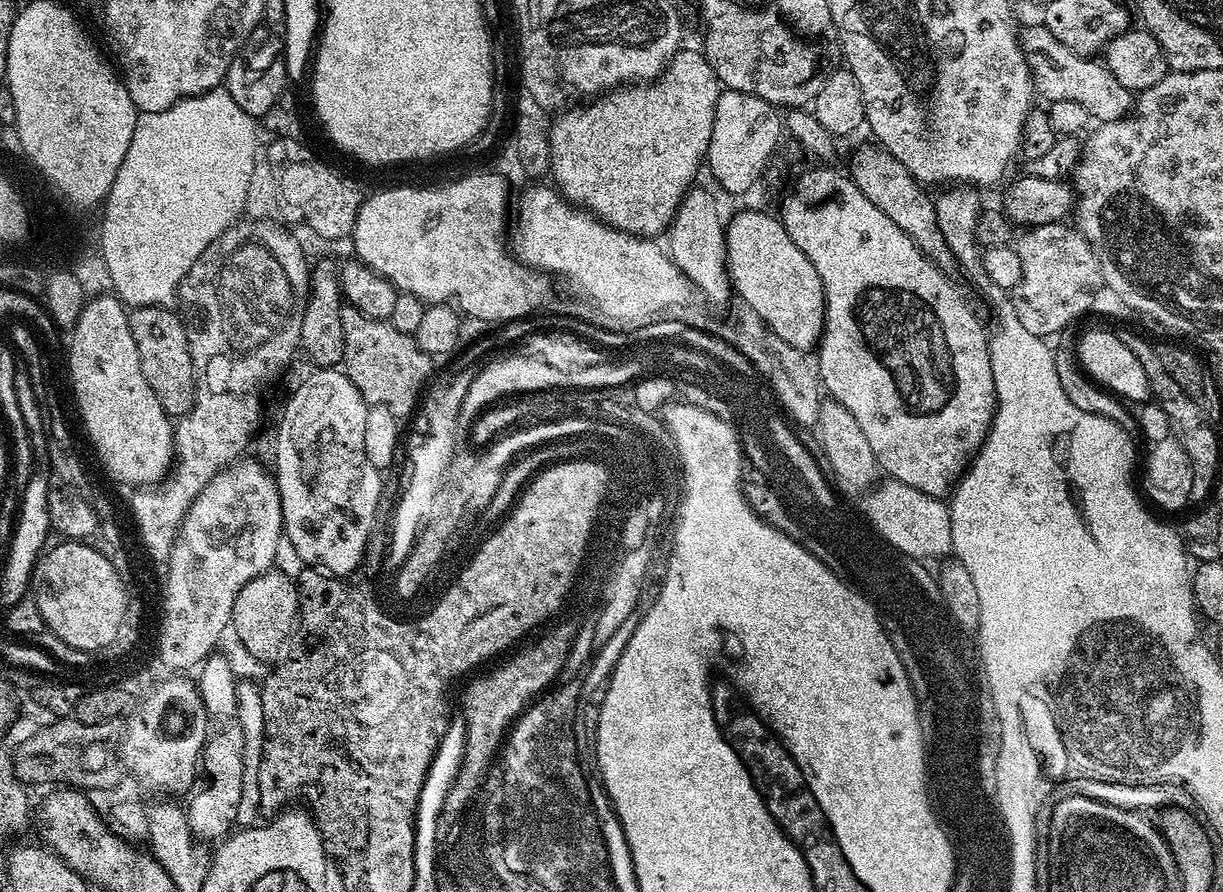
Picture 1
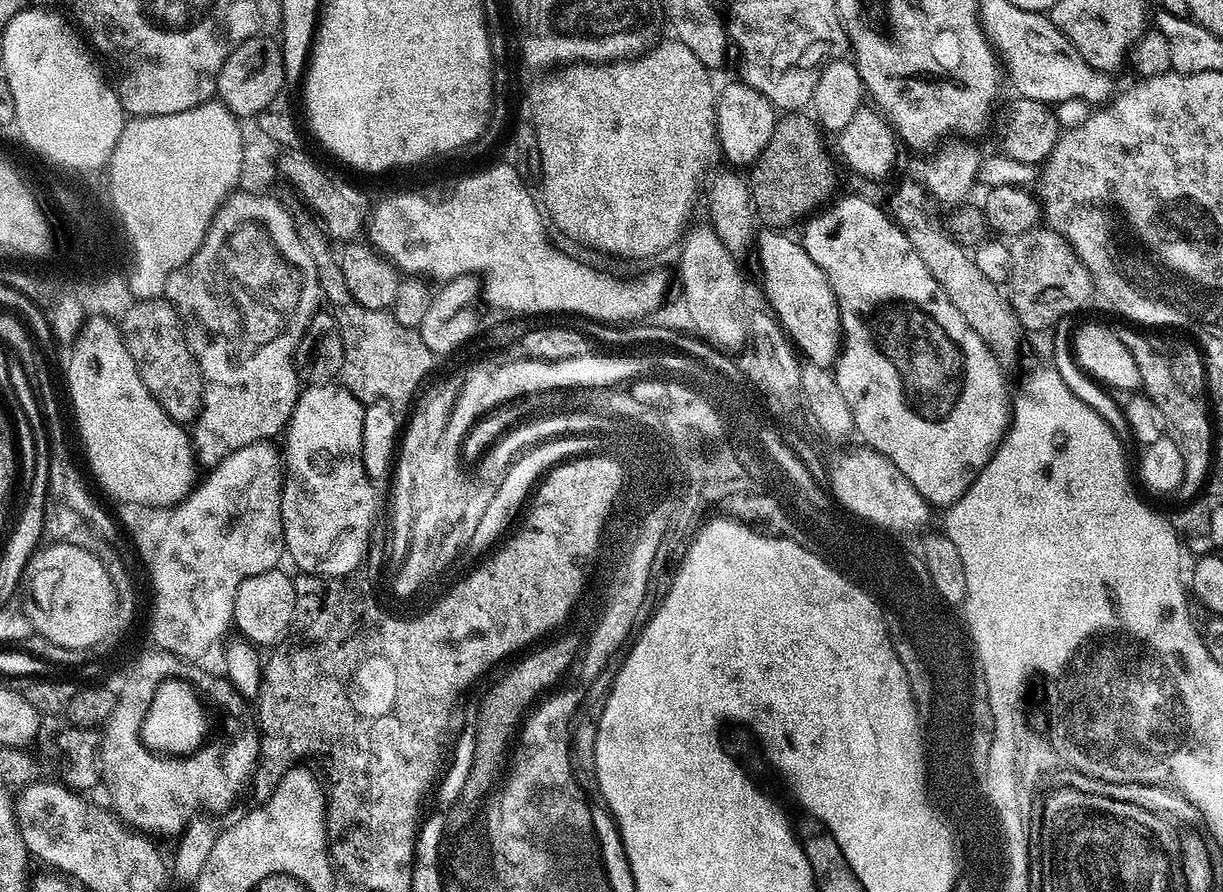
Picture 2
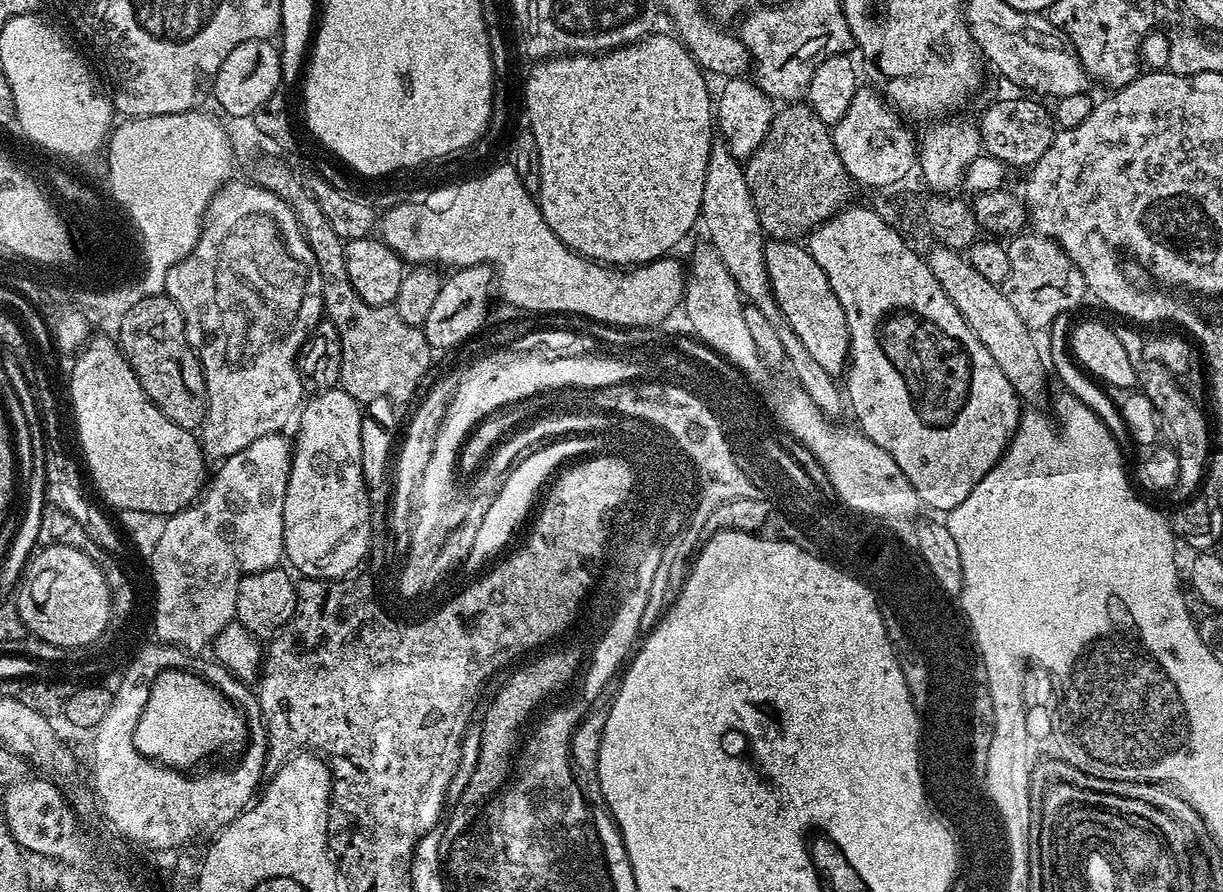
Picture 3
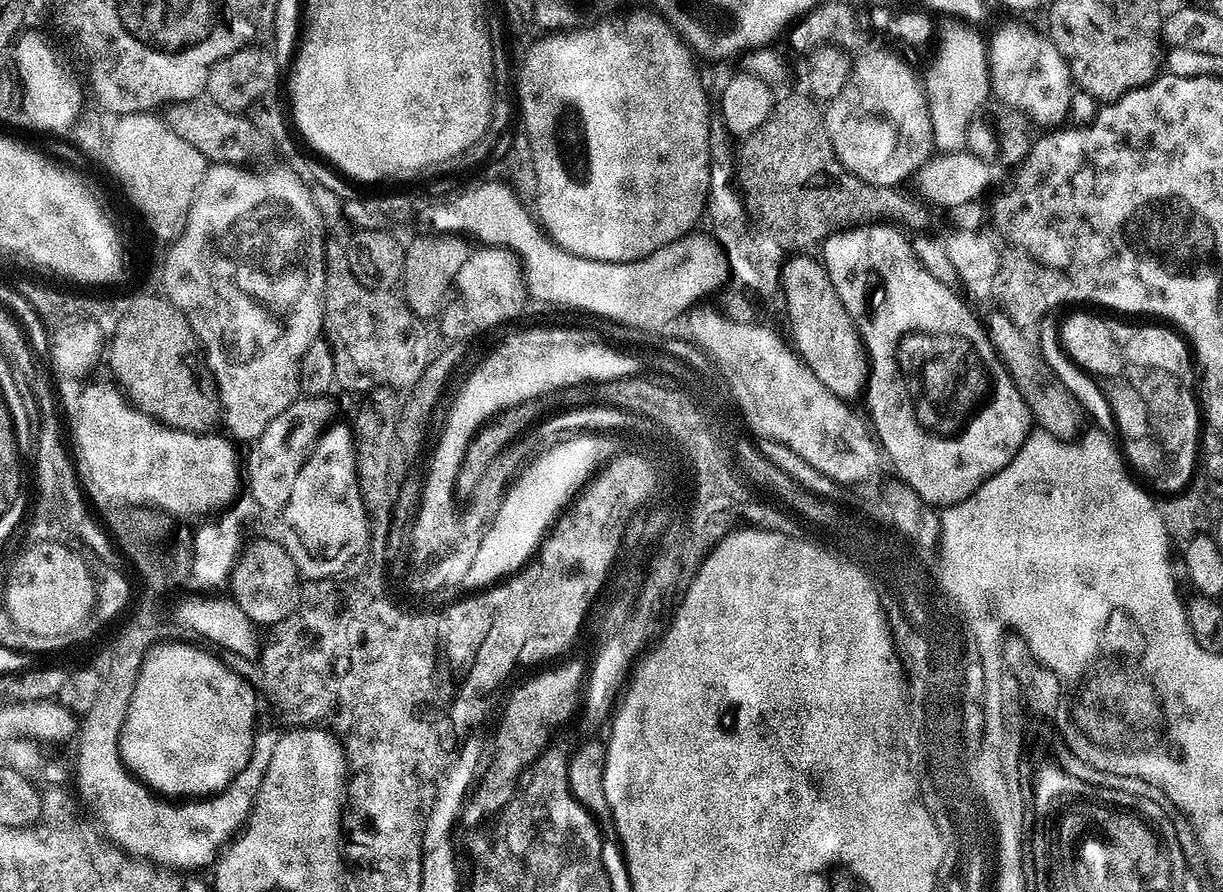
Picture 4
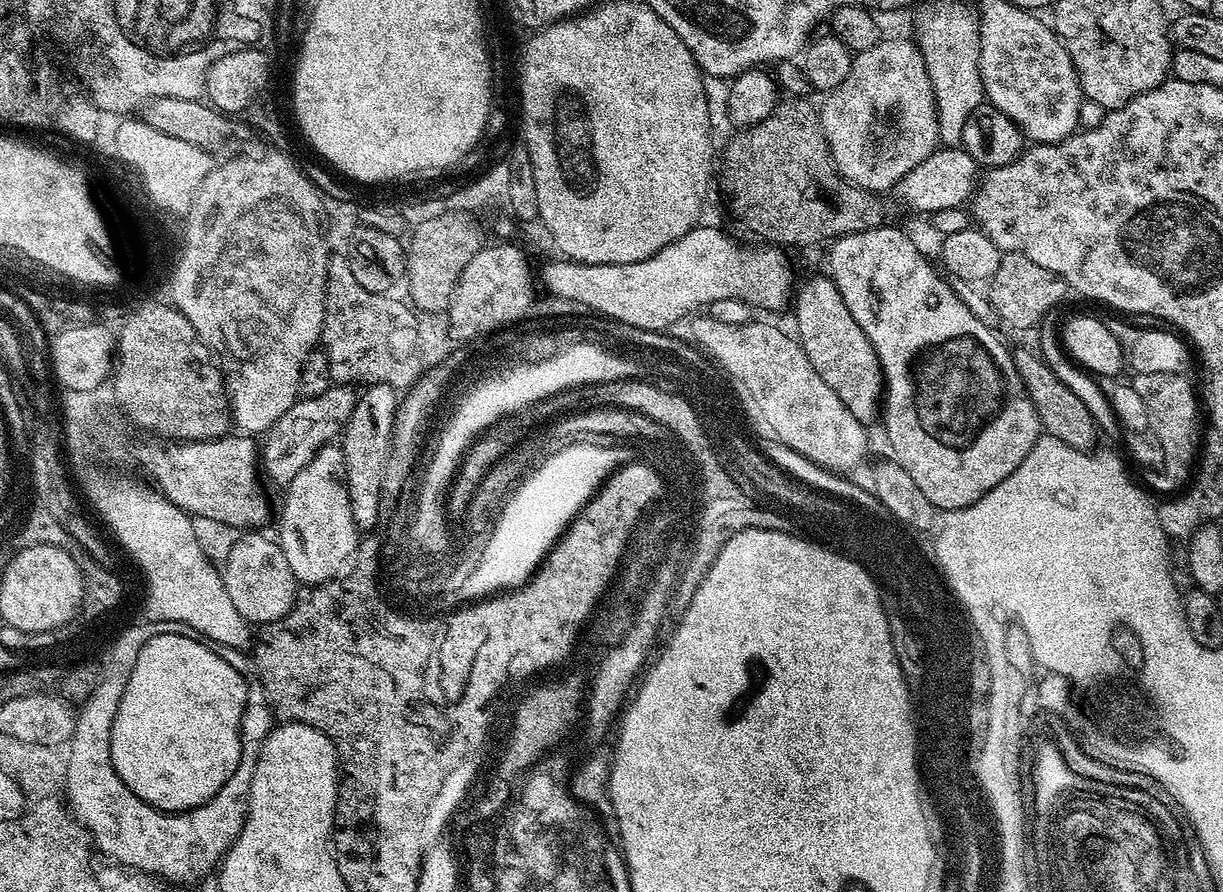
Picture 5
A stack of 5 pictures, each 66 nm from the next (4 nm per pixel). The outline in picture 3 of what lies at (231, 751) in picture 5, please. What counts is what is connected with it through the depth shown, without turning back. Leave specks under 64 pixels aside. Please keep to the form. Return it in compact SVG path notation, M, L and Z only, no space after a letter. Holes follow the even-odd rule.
M163 669L153 680L147 704L135 727L135 745L143 756L177 770L190 770L216 752L247 739L246 724L231 702L201 675L185 669Z

